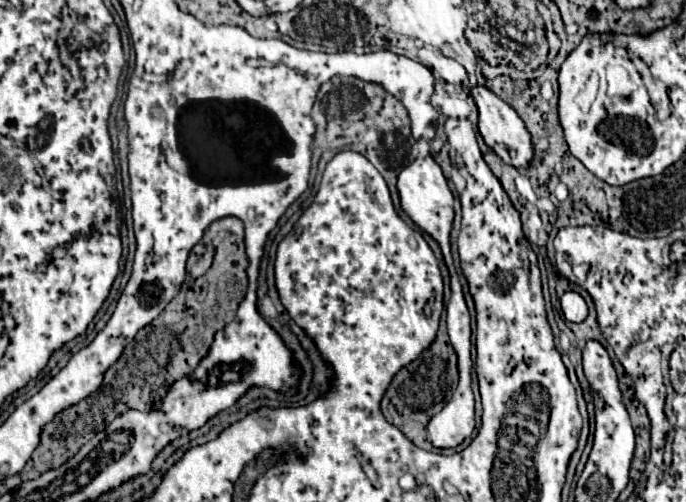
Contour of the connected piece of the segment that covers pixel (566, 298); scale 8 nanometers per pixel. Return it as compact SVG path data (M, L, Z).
M565 292L561 296L561 308L569 322L583 322L587 318L587 304L577 292Z

